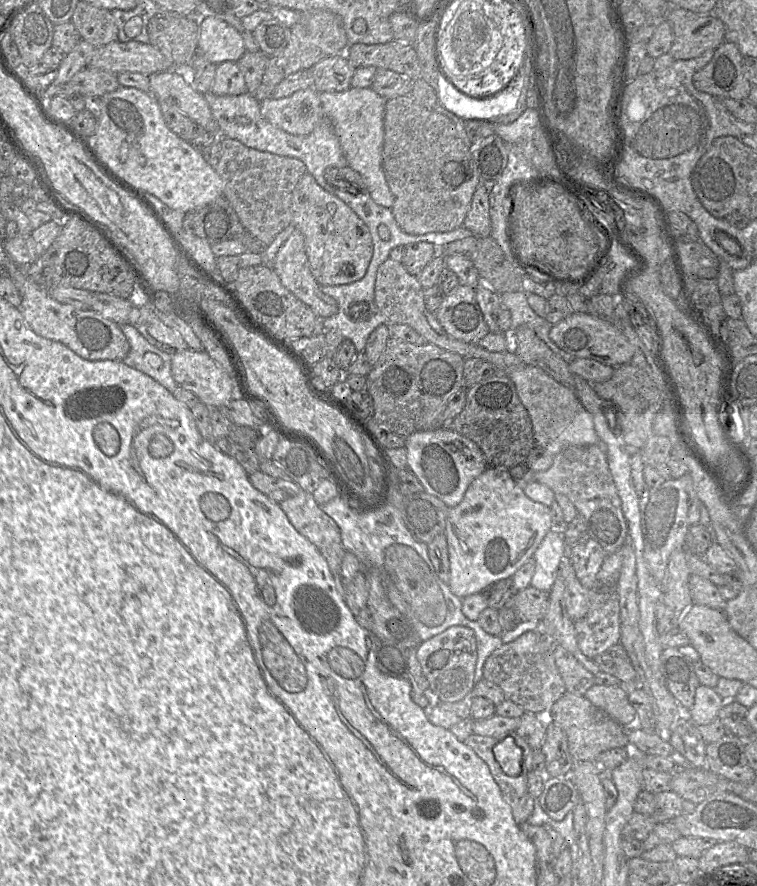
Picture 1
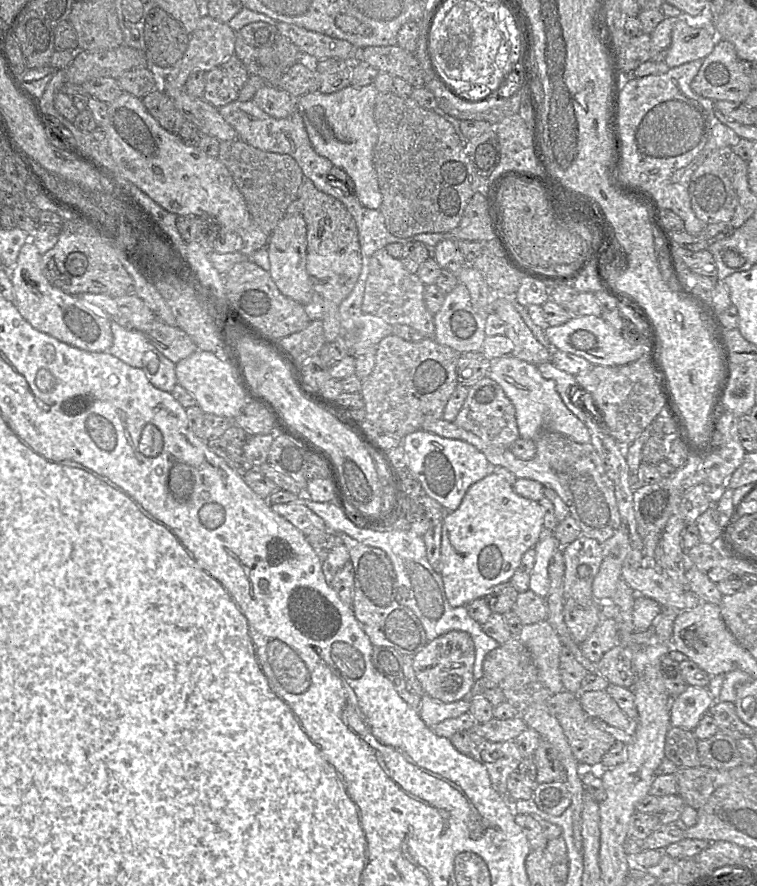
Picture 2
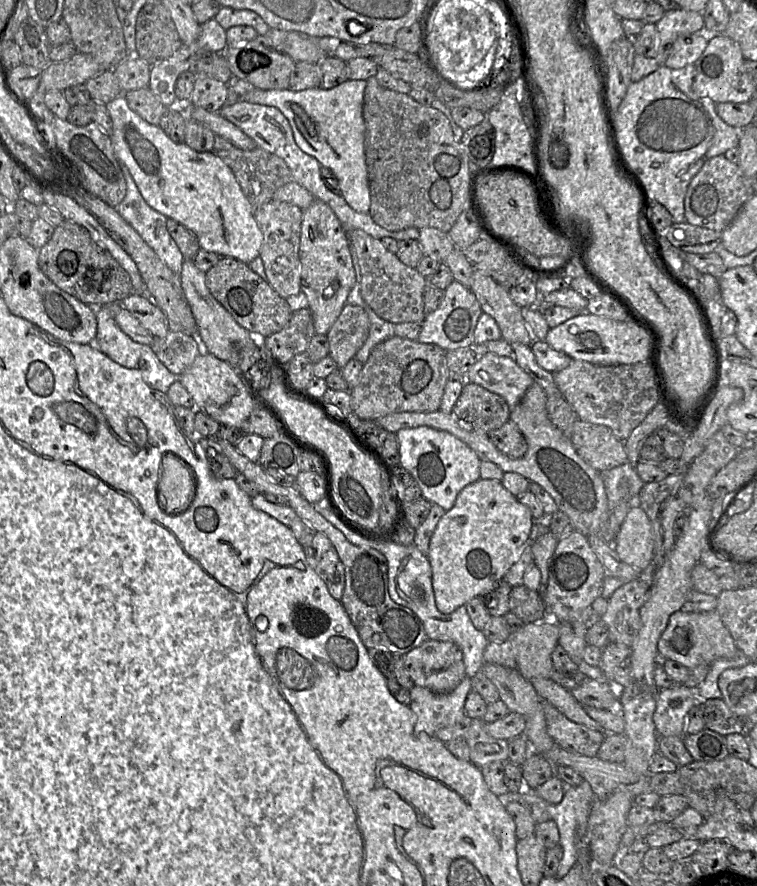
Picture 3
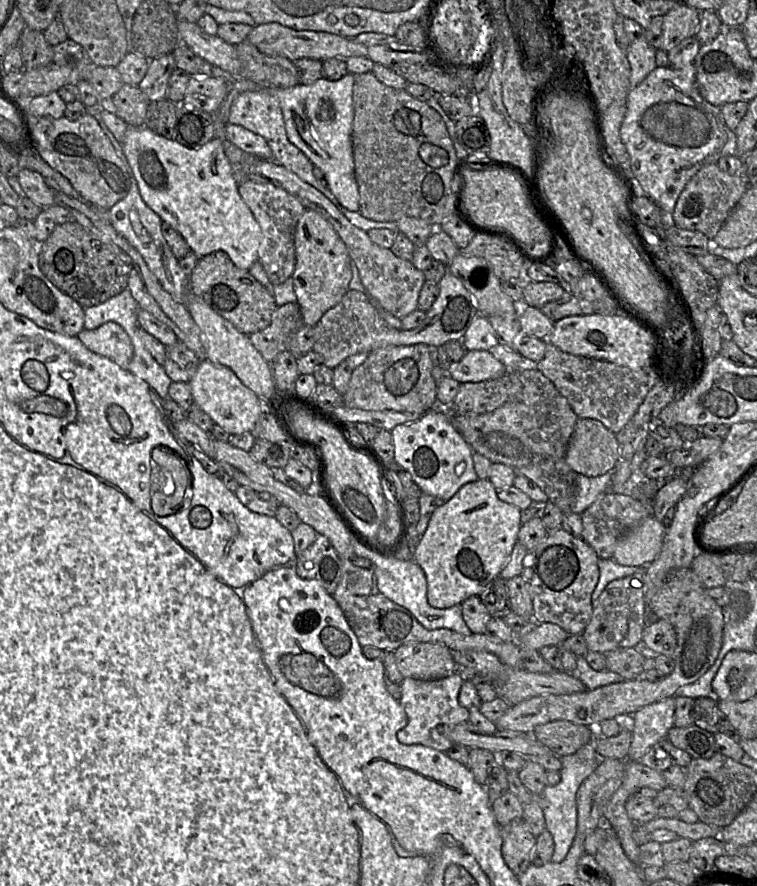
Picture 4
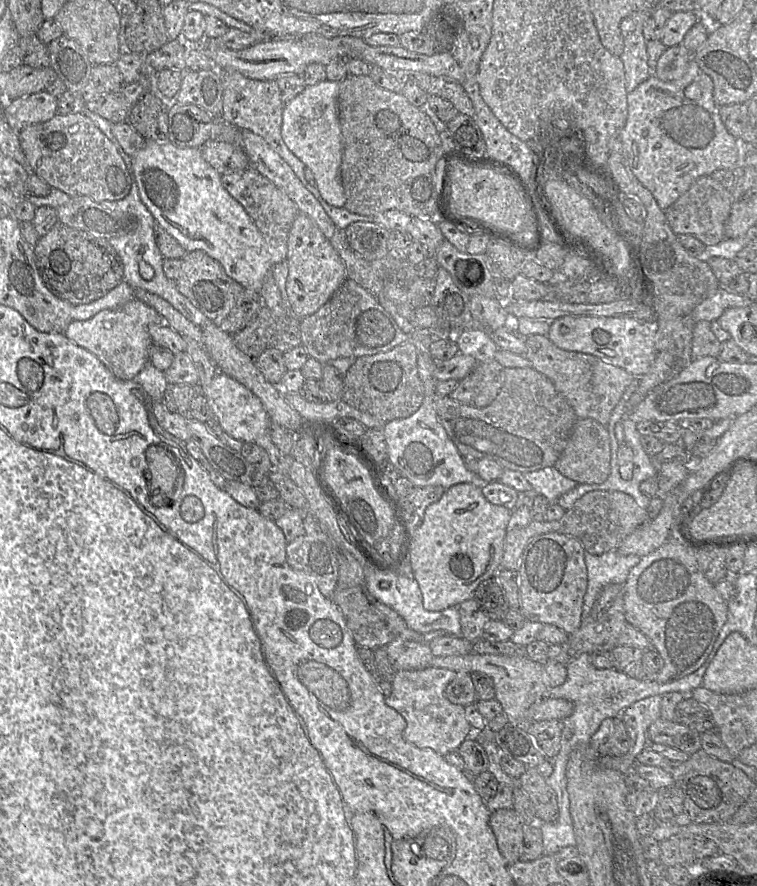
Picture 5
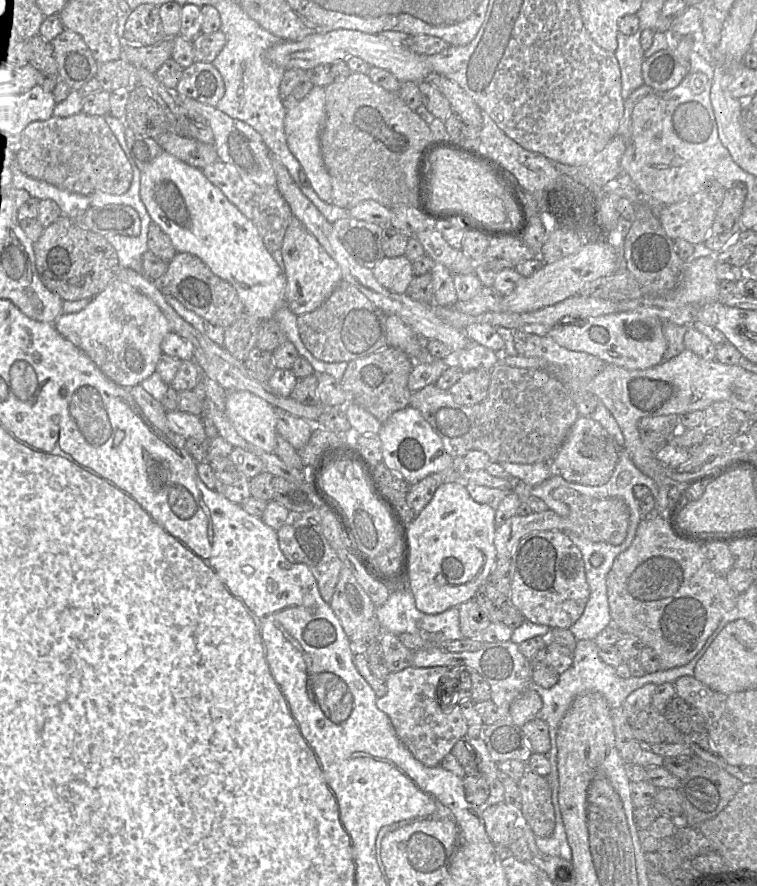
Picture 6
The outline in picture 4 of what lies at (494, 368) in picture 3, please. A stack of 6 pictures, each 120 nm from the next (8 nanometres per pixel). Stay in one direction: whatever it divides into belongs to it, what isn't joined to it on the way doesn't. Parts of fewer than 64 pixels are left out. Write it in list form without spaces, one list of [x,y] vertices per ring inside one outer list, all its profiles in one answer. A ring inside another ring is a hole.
[[[471,350],[458,363],[453,364],[446,375],[459,383],[465,383],[496,379],[507,372],[504,364],[489,350]]]

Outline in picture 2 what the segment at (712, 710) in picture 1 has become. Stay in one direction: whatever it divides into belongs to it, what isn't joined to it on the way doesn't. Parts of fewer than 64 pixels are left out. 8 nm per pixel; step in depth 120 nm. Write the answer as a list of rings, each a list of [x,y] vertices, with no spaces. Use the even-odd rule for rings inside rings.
[[[688,685],[686,690],[672,697],[670,722],[674,727],[693,731],[701,717],[715,703],[707,687]]]

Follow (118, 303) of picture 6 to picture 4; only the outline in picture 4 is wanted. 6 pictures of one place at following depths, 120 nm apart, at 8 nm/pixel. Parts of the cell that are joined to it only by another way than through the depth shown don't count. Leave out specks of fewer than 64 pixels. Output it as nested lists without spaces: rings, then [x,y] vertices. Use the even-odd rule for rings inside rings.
[[[106,322],[93,330],[83,329],[77,338],[92,352],[104,356],[127,369],[134,355],[132,341],[115,322]]]

